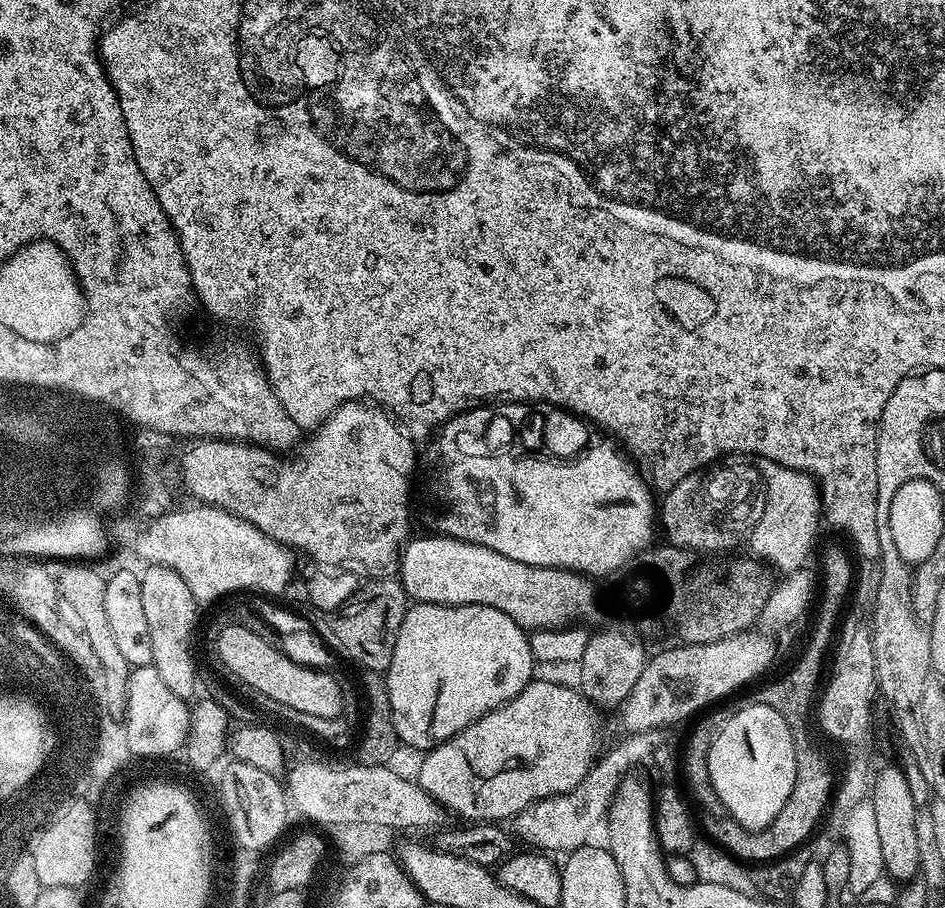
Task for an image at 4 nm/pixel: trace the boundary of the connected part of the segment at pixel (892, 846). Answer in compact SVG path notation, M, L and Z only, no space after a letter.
M892 766L881 768L872 781L870 799L878 822L884 871L889 877L892 875L894 879L900 880L899 882L911 882L921 875L920 828L916 825L916 796L912 793L912 784L902 769Z

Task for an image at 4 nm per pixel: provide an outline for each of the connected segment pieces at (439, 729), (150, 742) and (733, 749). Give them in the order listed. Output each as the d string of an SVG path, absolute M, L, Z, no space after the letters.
M413 603L404 616L402 626L398 630L398 638L394 642L394 654L390 658L390 666L386 669L388 693L390 694L390 710L394 714L394 730L398 730L398 738L401 745L419 750L431 750L437 748L442 742L454 738L466 726L470 726L478 718L482 718L487 712L493 712L510 702L533 679L532 673L534 661L532 658L532 645L530 636L525 629L519 628L502 610L494 610L490 606L481 604L422 604Z
M154 666L132 668L128 674L128 691L125 702L124 735L133 757L168 756L185 747L188 736L189 705L166 682Z
M767 702L740 708L713 735L710 782L728 815L745 832L762 832L778 818L795 782L795 744L786 718Z

